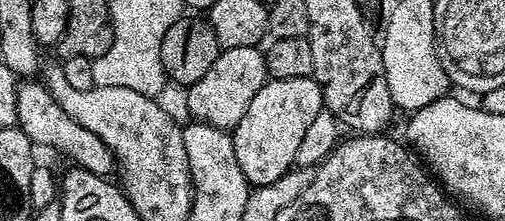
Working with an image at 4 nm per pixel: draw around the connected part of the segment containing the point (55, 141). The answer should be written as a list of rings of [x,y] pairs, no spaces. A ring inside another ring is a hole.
[[[22,80],[18,83],[16,92],[16,116],[18,117],[17,127],[22,130],[31,140],[35,147],[47,146],[50,150],[59,150],[66,158],[71,158],[73,165],[79,170],[87,170],[93,174],[110,176],[115,173],[116,163],[114,153],[96,136],[96,132],[88,132],[80,124],[76,124],[56,104],[56,100],[46,89],[45,85],[38,80]],[[113,172],[113,173],[112,173]]]

